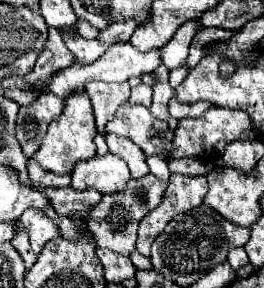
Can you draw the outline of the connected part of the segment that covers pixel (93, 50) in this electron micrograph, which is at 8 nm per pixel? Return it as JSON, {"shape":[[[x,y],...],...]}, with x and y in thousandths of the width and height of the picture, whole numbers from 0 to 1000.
{"shape":[[[239,101],[239,135],[261,163],[261,177],[284,191],[284,212],[314,212],[314,219],[337,219],[337,212],[360,212],[383,198],[383,184],[398,184],[420,156],[398,156],[383,149],[375,135],[360,142],[330,142],[314,128],[292,128],[292,135],[269,135],[261,122],[246,122],[254,101]]]}

